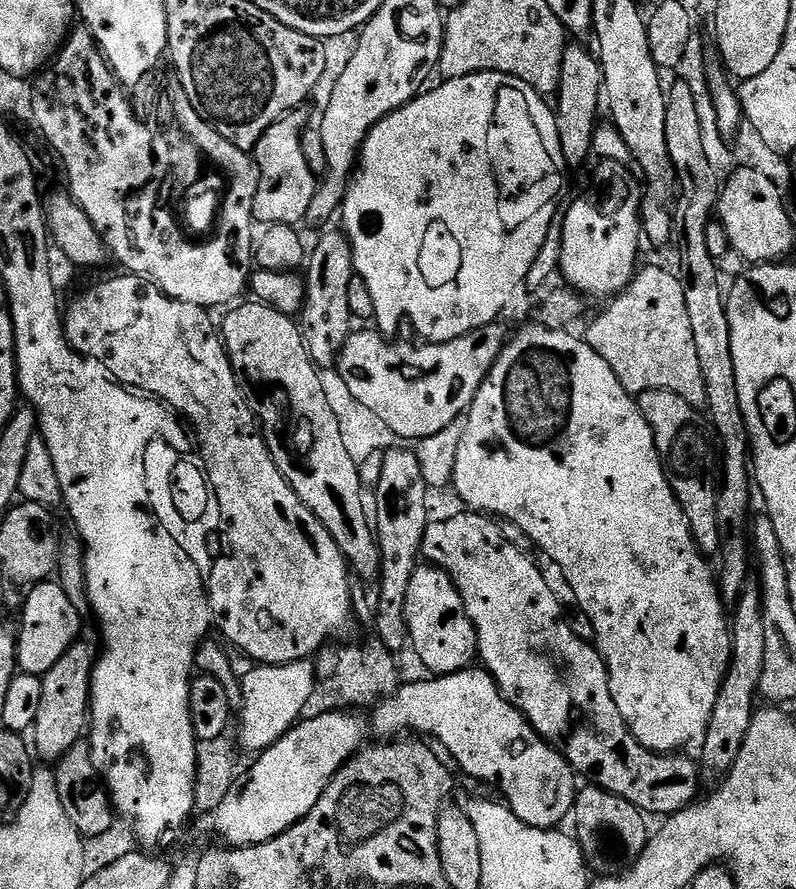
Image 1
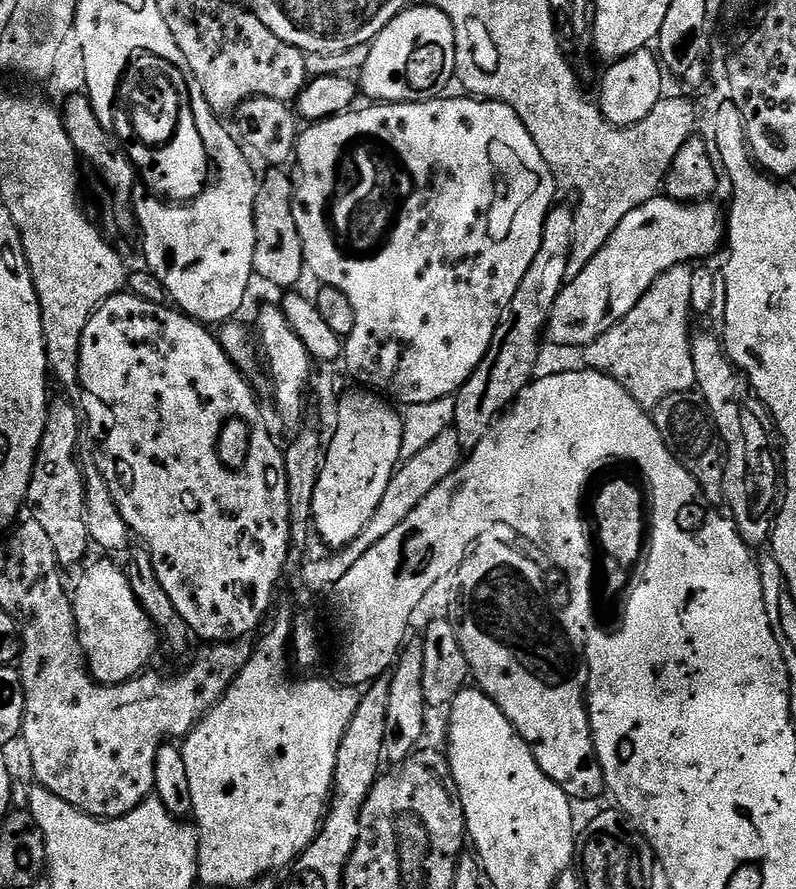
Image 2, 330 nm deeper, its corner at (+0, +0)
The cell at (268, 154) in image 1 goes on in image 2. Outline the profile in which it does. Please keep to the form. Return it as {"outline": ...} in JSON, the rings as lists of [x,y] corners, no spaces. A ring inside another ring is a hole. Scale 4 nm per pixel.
{"outline":[[[284,176],[263,177],[256,194],[256,249],[254,250],[254,272],[276,288],[292,290],[297,287],[300,275],[305,275],[304,247],[298,234],[298,226],[292,217],[294,184]]]}

